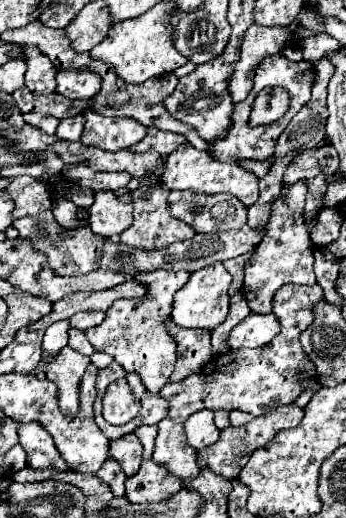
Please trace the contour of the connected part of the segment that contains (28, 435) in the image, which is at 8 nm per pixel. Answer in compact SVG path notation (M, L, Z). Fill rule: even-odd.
M38 422L20 424L18 436L22 448L28 454L28 466L32 468L54 466L58 470L68 470L64 460L56 452L56 446L52 444L52 436L48 436L48 432L44 432L44 428Z

